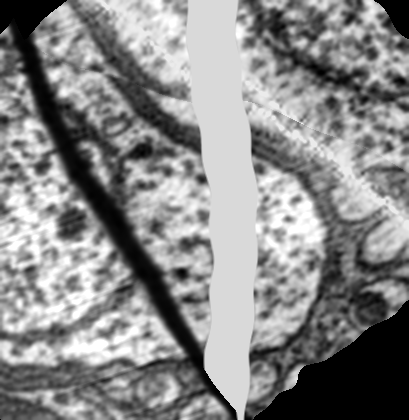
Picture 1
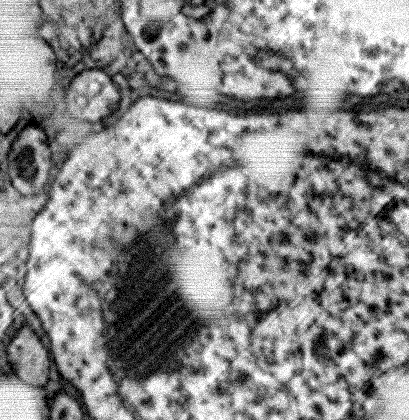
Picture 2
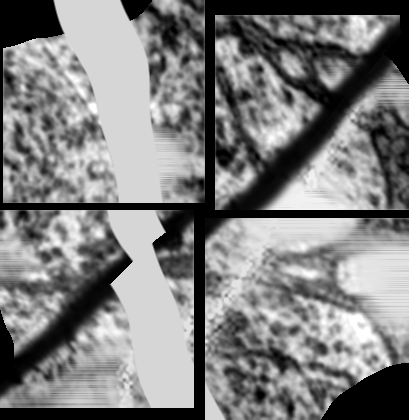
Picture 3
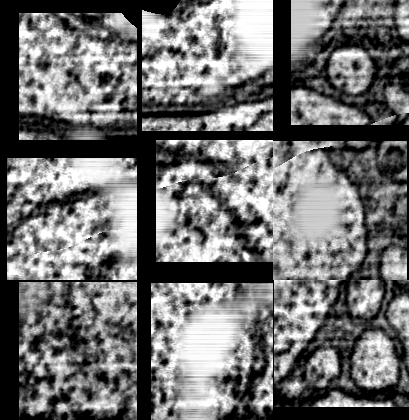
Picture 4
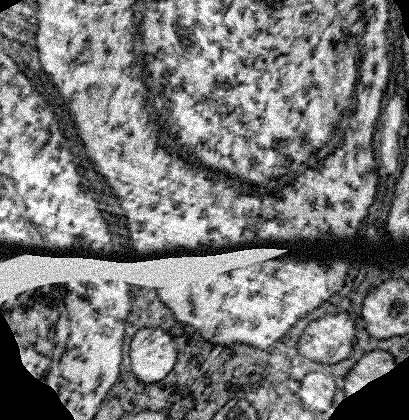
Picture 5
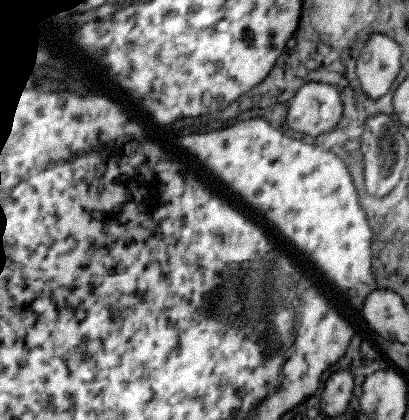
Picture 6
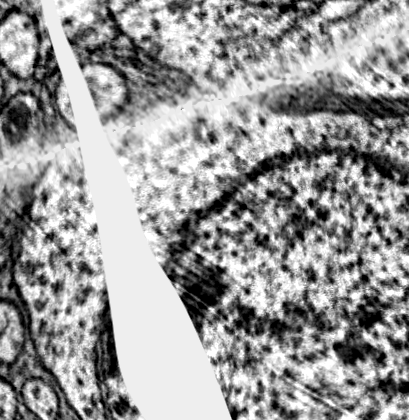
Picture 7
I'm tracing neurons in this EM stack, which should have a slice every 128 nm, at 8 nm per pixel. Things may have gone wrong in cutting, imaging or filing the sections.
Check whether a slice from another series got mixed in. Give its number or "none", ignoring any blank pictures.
none

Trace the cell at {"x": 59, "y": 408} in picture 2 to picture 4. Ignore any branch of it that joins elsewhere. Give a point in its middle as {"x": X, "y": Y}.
{"x": 322, "y": 365}

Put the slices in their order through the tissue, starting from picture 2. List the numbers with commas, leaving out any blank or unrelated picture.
2, 6, 7, 4, 1, 3, 5

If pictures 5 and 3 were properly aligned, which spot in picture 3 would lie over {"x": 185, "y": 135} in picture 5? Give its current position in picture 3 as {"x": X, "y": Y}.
{"x": 104, "y": 233}

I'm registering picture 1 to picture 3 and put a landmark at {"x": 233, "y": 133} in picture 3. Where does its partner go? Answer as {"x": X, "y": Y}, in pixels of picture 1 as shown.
{"x": 102, "y": 271}

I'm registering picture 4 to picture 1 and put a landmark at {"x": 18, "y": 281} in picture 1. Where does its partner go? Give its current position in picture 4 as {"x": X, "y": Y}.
{"x": 164, "y": 391}

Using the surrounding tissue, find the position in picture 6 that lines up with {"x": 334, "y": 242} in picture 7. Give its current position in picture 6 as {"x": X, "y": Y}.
{"x": 140, "y": 232}

